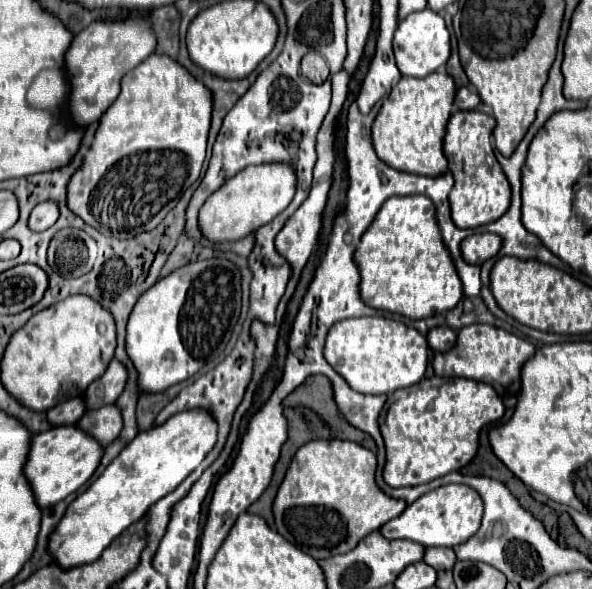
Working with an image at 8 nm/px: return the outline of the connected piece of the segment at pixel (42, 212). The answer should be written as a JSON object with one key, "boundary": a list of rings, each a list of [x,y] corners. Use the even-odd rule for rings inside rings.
{"boundary":[[[45,201],[39,203],[32,210],[29,217],[29,229],[31,231],[45,231],[57,221],[57,203],[54,201]]]}

